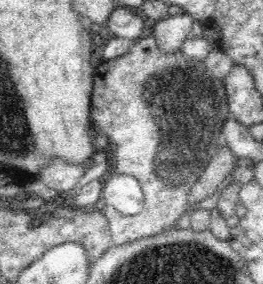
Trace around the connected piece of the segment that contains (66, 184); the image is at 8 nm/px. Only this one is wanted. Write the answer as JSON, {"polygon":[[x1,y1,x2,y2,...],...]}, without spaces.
{"polygon":[[96,153,87,162,81,164,69,164,59,157,53,157,40,170,38,178,54,191,68,192,89,168,105,161,103,155]]}

